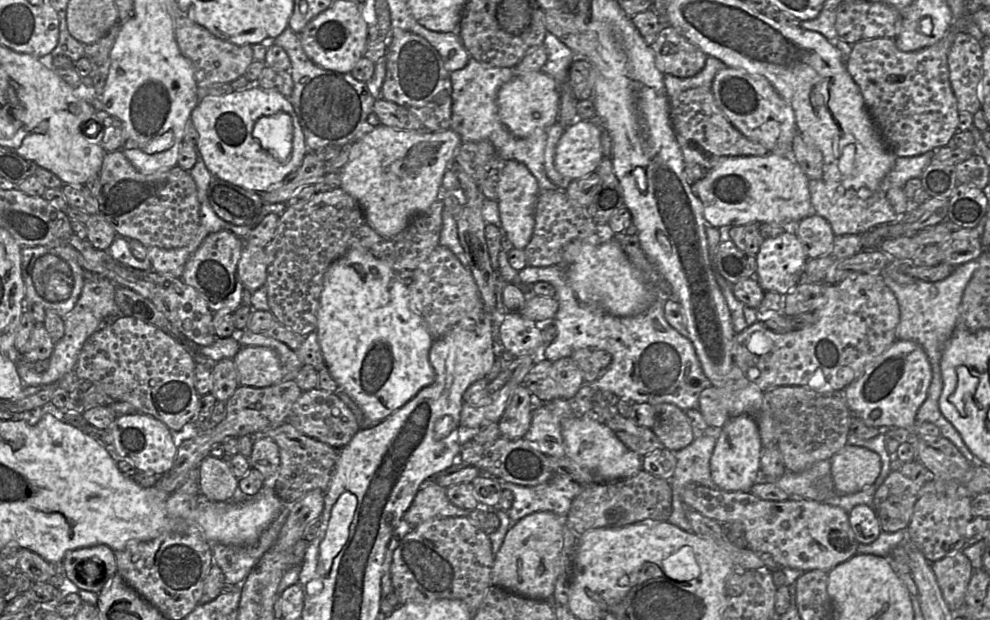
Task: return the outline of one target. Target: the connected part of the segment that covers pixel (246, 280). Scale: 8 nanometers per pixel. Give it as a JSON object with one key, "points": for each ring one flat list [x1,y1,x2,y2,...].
{"points":[[244,245,238,262,238,275,244,288,251,291,264,286,267,279,265,249,254,245]]}

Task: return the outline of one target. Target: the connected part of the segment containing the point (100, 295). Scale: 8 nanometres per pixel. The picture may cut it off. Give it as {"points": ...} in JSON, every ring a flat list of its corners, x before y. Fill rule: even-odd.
{"points":[[85,272,85,283,80,297,74,308,63,317,65,332,63,337,54,344,48,369,45,372,38,373,34,369,34,364,26,362,15,347,9,351,7,357,15,363,17,372,25,386,46,386,74,370,85,340,107,322,124,316,115,302,114,294,115,284,111,280,103,276,97,276,92,272]]}

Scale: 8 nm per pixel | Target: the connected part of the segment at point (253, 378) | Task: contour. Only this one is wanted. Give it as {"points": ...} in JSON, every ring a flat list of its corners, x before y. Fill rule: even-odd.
{"points":[[242,347,233,360,240,385,262,388,279,384,284,380,279,356,271,348]]}

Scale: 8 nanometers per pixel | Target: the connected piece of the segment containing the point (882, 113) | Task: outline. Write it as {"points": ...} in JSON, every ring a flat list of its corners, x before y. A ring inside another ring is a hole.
{"points":[[952,25,937,43,913,51,900,51,894,38,862,40,852,45,847,71,860,89,866,108,887,148,896,157,912,157,945,147,958,131,957,101,950,81,947,56,957,32]]}

